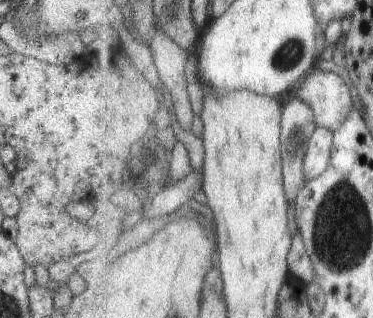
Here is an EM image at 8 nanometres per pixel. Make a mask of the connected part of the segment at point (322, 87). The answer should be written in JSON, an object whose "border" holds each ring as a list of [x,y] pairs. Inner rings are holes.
{"border":[[[316,68],[300,86],[298,96],[315,110],[319,127],[337,132],[357,108],[351,86],[335,70],[323,72]]]}

